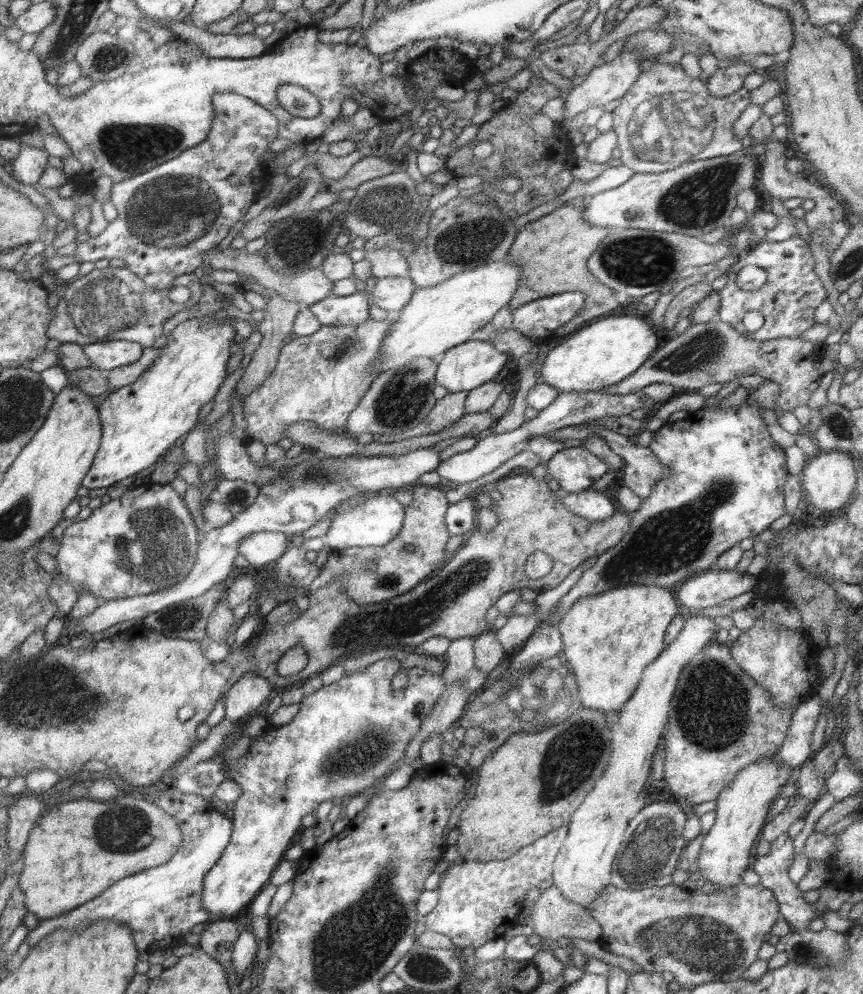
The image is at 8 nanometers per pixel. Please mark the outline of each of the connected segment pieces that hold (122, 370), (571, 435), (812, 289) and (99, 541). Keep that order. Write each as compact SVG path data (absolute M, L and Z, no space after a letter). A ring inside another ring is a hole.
M145 347L142 348L141 356L135 361L123 366L116 366L108 370L107 388L109 391L117 390L122 386L135 382L141 373L159 357L161 348Z
M579 424L579 426L564 427L560 430L555 430L554 432L548 433L545 436L551 437L554 440L563 440L563 439L577 439L581 440L583 438L588 438L588 436L600 436L600 438L605 439L607 446L618 454L622 460L624 460L624 473L621 480L623 485L625 485L631 492L635 493L639 498L647 498L651 492L651 488L669 476L669 471L665 465L661 465L661 461L657 460L657 457L653 455L653 451L647 446L637 445L634 439L621 436L617 432L611 432L611 430L606 430L601 428L601 426L585 426L586 424Z
M794 234L783 241L762 241L752 244L745 254L729 266L725 286L718 291L720 300L717 318L730 324L741 336L749 340L767 341L774 338L799 337L805 330L815 325L814 310L826 300L826 291L813 270L815 260L809 252L806 241ZM743 266L759 266L766 272L766 280L760 288L745 291L736 287L737 271ZM757 310L763 316L763 324L753 332L745 330L742 318L745 312Z
M149 480L141 485L130 486L120 497L102 501L99 508L91 510L86 519L73 522L63 531L57 554L54 556L58 576L51 580L47 588L47 597L55 603L53 618L67 618L78 596L74 582L81 582L87 587L87 592L103 601L151 594L176 585L191 570L199 540L185 501L169 483L157 484Z

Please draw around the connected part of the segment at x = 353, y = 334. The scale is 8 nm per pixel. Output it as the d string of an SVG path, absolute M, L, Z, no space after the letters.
M393 315L377 321L367 317L365 322L347 326L320 325L313 334L295 337L284 344L279 351L277 362L269 377L257 389L251 391L243 401L242 414L245 419L243 443L257 440L267 446L275 445L283 438L284 431L294 423L308 421L322 430L341 431L346 426L351 410L355 409L360 398L378 375L373 370L373 360L379 356L381 342L389 332Z

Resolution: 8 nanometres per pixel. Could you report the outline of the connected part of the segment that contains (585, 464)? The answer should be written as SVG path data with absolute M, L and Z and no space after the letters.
M583 447L561 449L551 455L546 464L547 472L567 493L587 490L608 471L605 462L587 455Z

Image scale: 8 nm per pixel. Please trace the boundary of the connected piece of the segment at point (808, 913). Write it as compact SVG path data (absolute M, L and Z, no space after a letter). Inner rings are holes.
M787 831L783 832L777 838L774 838L773 842L770 842L769 852L756 859L751 868L759 876L758 883L772 892L778 905L780 918L785 920L791 930L799 931L807 929L810 920L820 918L821 913L816 910L814 904L807 904L803 900L801 890L787 877L787 870L793 862L793 845L791 843L792 838L787 835Z

